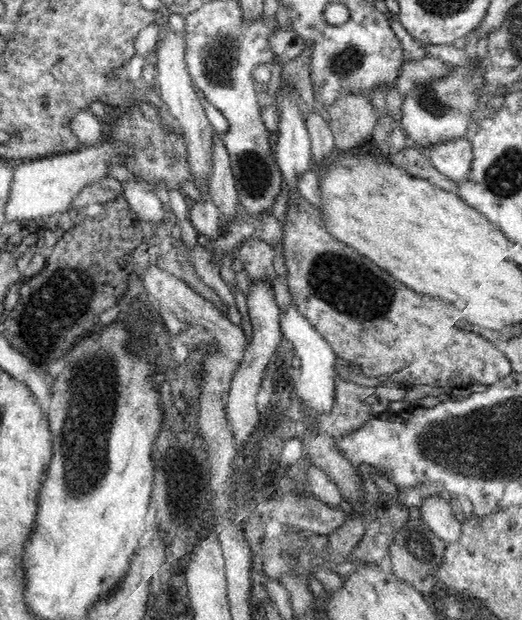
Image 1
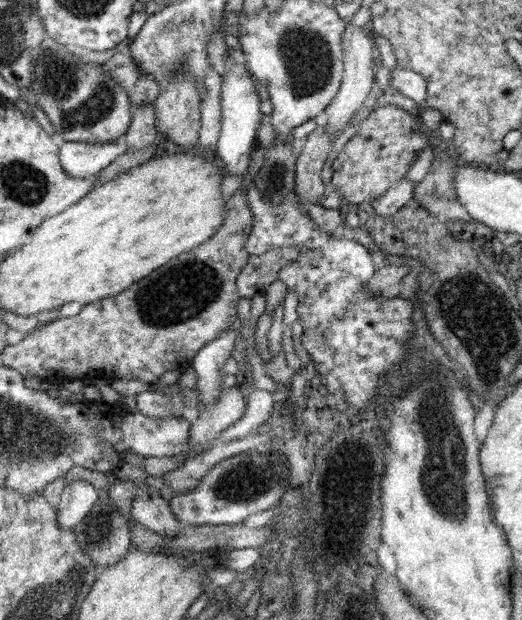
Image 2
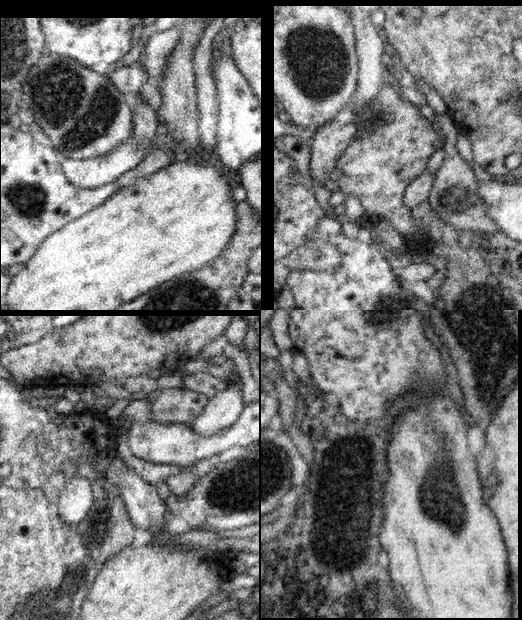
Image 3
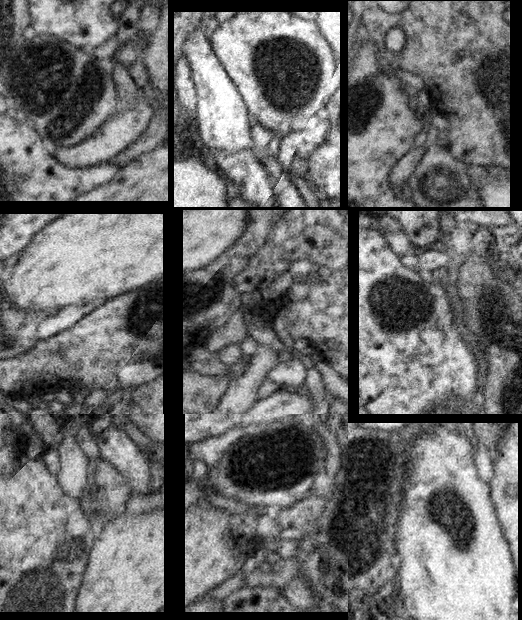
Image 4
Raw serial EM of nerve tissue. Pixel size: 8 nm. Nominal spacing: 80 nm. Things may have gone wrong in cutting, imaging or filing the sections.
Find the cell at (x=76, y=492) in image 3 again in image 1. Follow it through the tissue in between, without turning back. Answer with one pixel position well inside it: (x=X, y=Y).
(x=435, y=513)

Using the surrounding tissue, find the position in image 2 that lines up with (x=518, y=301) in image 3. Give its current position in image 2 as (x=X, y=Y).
(x=505, y=296)

